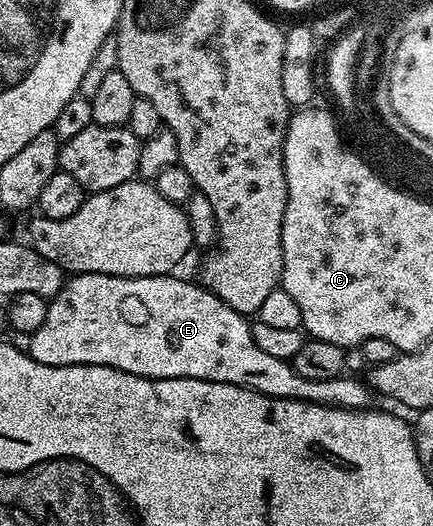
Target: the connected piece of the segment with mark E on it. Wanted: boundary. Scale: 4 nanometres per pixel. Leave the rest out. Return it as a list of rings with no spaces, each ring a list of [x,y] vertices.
[[[109,274],[71,275],[61,290],[51,297],[42,328],[38,328],[38,332],[31,334],[32,343],[28,353],[31,354],[35,362],[43,366],[109,366],[143,378],[192,378],[195,382],[221,382],[222,384],[250,388],[254,392],[262,392],[267,398],[297,398],[299,402],[313,402],[319,406],[337,406],[343,410],[367,410],[373,405],[374,394],[367,381],[360,379],[359,382],[358,379],[348,378],[348,376],[318,379],[306,379],[300,376],[292,367],[291,361],[283,362],[278,360],[278,356],[269,356],[268,353],[262,352],[262,348],[258,348],[258,344],[254,344],[252,322],[245,315],[234,312],[234,308],[230,308],[230,304],[223,302],[217,294],[210,292],[202,284],[197,284],[195,281],[193,281],[194,283],[187,282],[184,278],[176,277],[172,274],[159,274],[145,278],[119,278]]]

